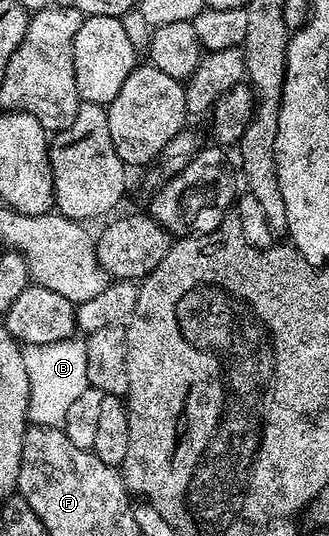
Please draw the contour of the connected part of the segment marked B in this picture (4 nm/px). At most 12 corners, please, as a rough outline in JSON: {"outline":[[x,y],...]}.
{"outline":[[80,338],[26,346],[30,424],[60,428],[89,386]]}

